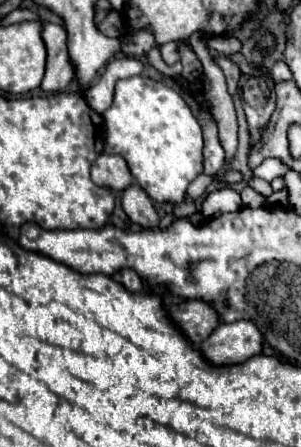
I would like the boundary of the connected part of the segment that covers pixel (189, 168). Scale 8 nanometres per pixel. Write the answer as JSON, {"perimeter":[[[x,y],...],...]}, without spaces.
{"perimeter":[[[130,77],[116,83],[114,91],[114,103],[104,111],[104,129],[106,129],[106,153],[118,153],[126,159],[128,169],[136,183],[158,203],[184,203],[188,185],[196,179],[196,175],[202,173],[202,127],[198,119],[194,117],[188,103],[182,99],[178,91],[174,91],[170,85],[142,79],[142,77]]]}

